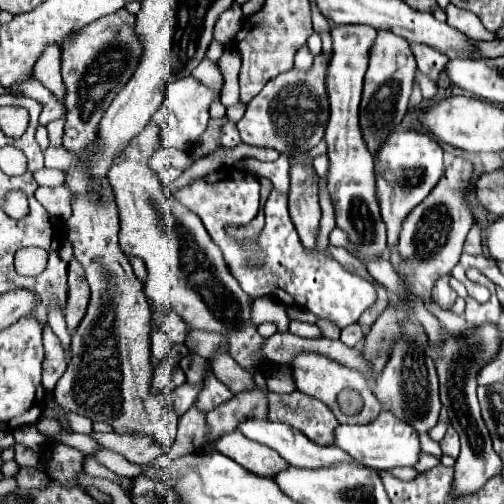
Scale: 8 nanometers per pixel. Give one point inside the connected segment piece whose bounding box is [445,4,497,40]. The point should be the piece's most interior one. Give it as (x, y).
(462, 20)

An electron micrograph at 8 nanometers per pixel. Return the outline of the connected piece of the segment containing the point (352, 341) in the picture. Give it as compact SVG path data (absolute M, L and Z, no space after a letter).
M355 322L355 324L349 324L341 330L341 342L347 344L347 346L357 346L359 342L363 340L363 330L361 326Z

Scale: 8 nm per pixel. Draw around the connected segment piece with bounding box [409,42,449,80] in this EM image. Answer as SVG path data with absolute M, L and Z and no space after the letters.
M409 42L409 46L411 46L411 52L413 52L415 60L417 60L417 68L419 68L423 74L427 74L429 78L437 80L439 72L445 68L445 64L447 64L449 58L447 58L445 54L441 54L439 50L433 50L433 48L427 46L427 44Z

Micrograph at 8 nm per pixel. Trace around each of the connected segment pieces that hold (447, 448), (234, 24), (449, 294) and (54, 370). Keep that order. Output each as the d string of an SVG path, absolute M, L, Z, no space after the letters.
M451 426L447 428L445 438L441 440L441 450L443 450L443 454L447 454L447 456L453 456L453 458L459 456L459 436L457 436L457 432L455 432Z
M233 4L231 8L227 8L225 12L219 14L215 30L213 30L213 38L221 44L229 44L233 42L233 36L237 34L237 30L241 30L243 24L243 12L239 4Z
M443 276L443 278L435 284L435 288L433 288L433 300L437 302L439 308L451 310L455 298L457 298L457 294L455 294L455 290L449 286L449 276Z
M45 324L43 328L43 346L45 346L45 360L43 360L43 386L45 390L53 390L57 380L63 376L67 368L65 350L59 342L59 338L53 334L51 326Z

